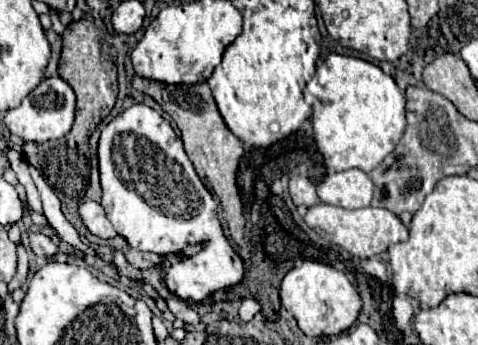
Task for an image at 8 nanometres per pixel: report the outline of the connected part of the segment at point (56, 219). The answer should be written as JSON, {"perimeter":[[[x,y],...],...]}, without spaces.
{"perimeter":[[[30,166],[30,174],[32,174],[32,178],[34,178],[34,184],[36,184],[40,196],[42,196],[44,216],[46,216],[46,220],[50,222],[50,226],[60,234],[62,240],[66,240],[66,242],[72,244],[74,248],[80,248],[80,250],[82,250],[84,244],[80,242],[76,228],[64,218],[64,214],[62,214],[62,210],[60,210],[60,200],[58,200],[58,196],[52,192],[52,188],[44,182],[44,178],[38,174],[38,170],[36,170],[34,166]]]}

